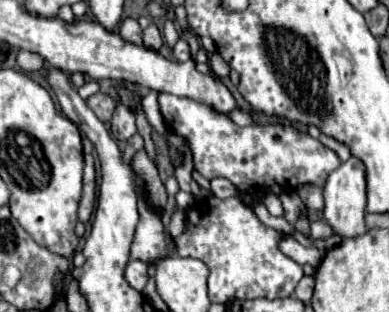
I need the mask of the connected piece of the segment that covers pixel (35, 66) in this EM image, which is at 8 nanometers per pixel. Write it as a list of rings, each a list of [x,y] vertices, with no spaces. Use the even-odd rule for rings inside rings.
[[[20,51],[18,53],[18,67],[22,71],[26,71],[26,73],[38,71],[38,69],[42,69],[42,65],[44,65],[44,59],[40,55],[30,53],[30,51]]]

